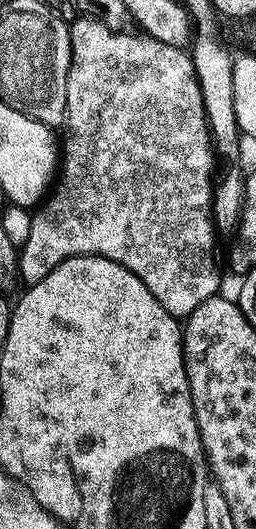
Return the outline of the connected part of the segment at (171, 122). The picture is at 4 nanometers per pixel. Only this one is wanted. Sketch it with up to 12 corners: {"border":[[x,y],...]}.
{"border":[[71,24],[62,170],[20,279],[220,291],[218,152],[187,50]]}

